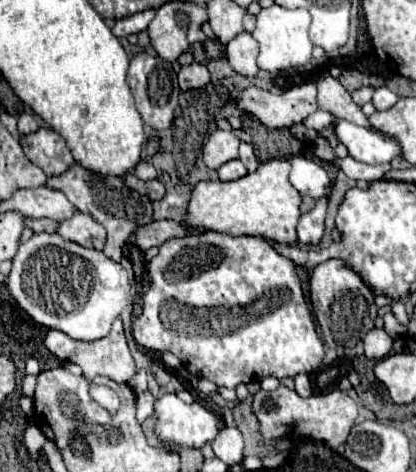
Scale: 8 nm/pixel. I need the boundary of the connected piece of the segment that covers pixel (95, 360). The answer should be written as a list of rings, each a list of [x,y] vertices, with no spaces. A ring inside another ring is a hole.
[[[114,320],[112,332],[110,332],[106,338],[100,338],[100,340],[94,340],[94,342],[72,340],[70,336],[66,336],[66,334],[60,332],[60,330],[48,330],[48,334],[46,334],[46,338],[44,338],[44,344],[46,344],[46,348],[48,348],[52,354],[56,354],[60,360],[78,364],[78,366],[82,368],[86,380],[92,380],[94,376],[102,374],[102,376],[108,376],[108,378],[114,380],[114,382],[128,382],[128,380],[136,374],[134,358],[132,358],[132,354],[130,354],[130,348],[128,348],[128,344],[126,344],[126,336],[124,336],[124,330],[122,330],[122,320]]]

